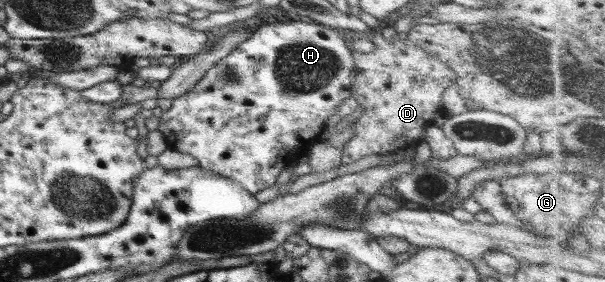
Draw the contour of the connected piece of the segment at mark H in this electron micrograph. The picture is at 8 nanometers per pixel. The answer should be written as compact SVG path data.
M292 18L288 22L276 21L268 24L263 22L249 36L249 39L238 43L237 47L219 62L214 63L206 74L187 92L172 100L172 106L169 110L162 112L158 117L157 130L162 133L164 141L168 148L176 150L183 154L191 155L196 159L197 166L204 171L210 171L218 176L230 179L242 186L248 193L254 195L270 185L276 183L276 177L282 169L293 165L294 159L300 155L308 153L314 142L318 141L320 133L326 129L325 120L328 116L336 115L336 108L342 100L348 98L351 93L351 72L353 71L354 61L350 55L344 31L322 26L322 23L315 23L306 19Z

